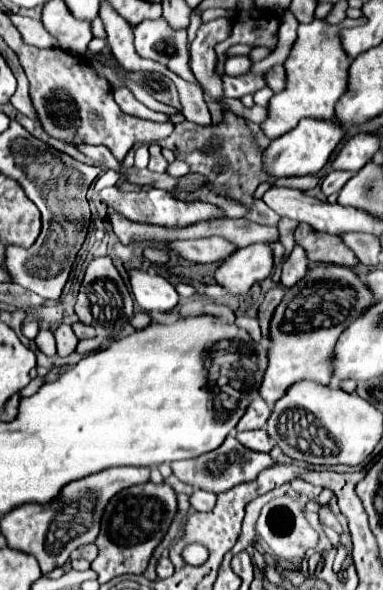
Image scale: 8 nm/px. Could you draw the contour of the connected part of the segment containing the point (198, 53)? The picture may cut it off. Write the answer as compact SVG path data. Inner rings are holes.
M213 19L207 23L201 23L201 27L197 29L195 39L191 41L191 71L197 75L197 79L201 81L203 89L205 89L205 101L209 105L211 111L211 119L213 123L219 123L223 117L223 107L217 103L223 97L221 91L221 77L215 75L215 45L219 41L223 41L225 37L229 37L231 33L231 21L227 19Z

